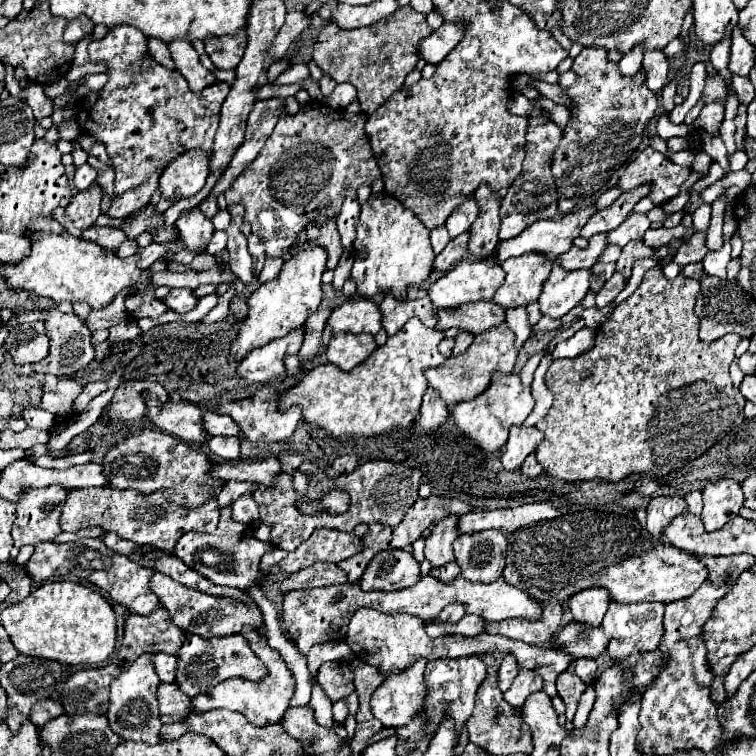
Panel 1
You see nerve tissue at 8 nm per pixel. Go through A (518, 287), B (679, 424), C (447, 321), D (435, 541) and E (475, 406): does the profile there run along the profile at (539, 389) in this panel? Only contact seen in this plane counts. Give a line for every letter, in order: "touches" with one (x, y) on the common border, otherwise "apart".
A: apart
B: touches (550, 392)
C: apart
D: apart
E: touches (532, 407)

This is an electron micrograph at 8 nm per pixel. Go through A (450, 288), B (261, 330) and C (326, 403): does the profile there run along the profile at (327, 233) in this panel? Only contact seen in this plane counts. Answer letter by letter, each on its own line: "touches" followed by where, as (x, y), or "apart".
A: apart
B: touches (325, 251)
C: apart

